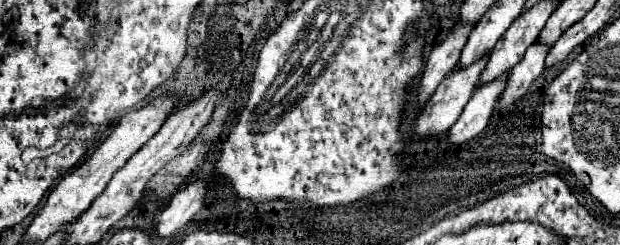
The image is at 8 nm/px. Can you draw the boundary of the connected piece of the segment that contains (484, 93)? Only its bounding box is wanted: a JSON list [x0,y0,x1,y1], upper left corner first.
[449,73,507,143]

